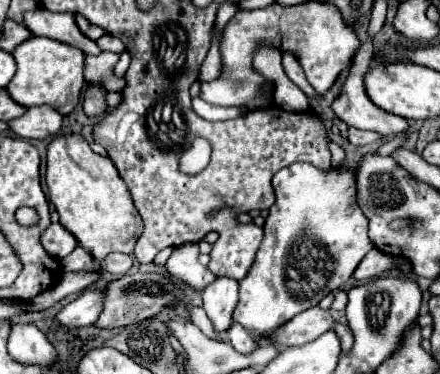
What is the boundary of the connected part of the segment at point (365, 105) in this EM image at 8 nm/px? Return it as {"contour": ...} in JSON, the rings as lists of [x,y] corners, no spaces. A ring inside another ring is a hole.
{"contour":[[[372,39],[363,42],[363,45],[359,48],[357,55],[355,55],[353,59],[351,73],[349,73],[349,77],[347,77],[343,89],[341,89],[341,95],[339,95],[339,97],[335,99],[335,103],[333,103],[333,111],[335,111],[335,115],[337,115],[341,121],[345,121],[345,123],[351,125],[351,127],[367,129],[367,131],[377,131],[377,133],[381,133],[381,135],[385,135],[385,137],[389,137],[389,135],[401,135],[401,133],[405,133],[405,131],[409,129],[407,119],[397,117],[397,115],[391,115],[391,113],[379,109],[379,107],[367,97],[367,91],[363,89],[363,77],[365,77],[365,71],[369,69],[369,61],[372,59],[373,50]]]}

